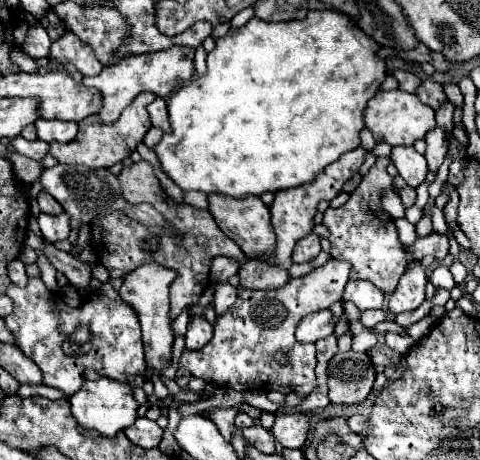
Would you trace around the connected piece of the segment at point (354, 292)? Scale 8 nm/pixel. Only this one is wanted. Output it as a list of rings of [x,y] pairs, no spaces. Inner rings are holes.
[[[351,280],[343,294],[345,300],[351,300],[359,310],[371,310],[371,308],[383,308],[383,294],[365,280]]]

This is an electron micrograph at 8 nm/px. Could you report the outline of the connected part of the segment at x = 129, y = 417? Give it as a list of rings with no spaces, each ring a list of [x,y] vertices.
[[[99,378],[95,382],[85,382],[71,398],[71,414],[81,426],[89,426],[105,436],[113,436],[127,426],[131,426],[137,418],[137,400],[133,398],[133,392],[129,386],[121,382],[113,382],[111,378]]]

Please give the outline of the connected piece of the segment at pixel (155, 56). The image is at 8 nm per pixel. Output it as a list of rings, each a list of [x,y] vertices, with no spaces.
[[[173,46],[169,50],[161,50],[161,52],[151,52],[151,54],[133,54],[129,56],[125,62],[117,64],[117,66],[105,66],[101,74],[91,76],[91,78],[83,78],[85,86],[93,86],[101,92],[103,98],[103,106],[97,112],[99,120],[103,124],[111,124],[119,118],[121,110],[139,94],[139,92],[153,92],[159,98],[169,96],[177,86],[179,80],[181,84],[185,84],[191,76],[193,76],[193,48],[185,48],[185,46]]]

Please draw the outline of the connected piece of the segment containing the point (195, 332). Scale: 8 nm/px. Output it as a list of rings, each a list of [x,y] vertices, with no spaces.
[[[195,318],[187,326],[185,348],[187,350],[199,350],[199,348],[203,348],[209,342],[211,336],[213,336],[213,326],[207,320],[203,320],[203,318]]]

